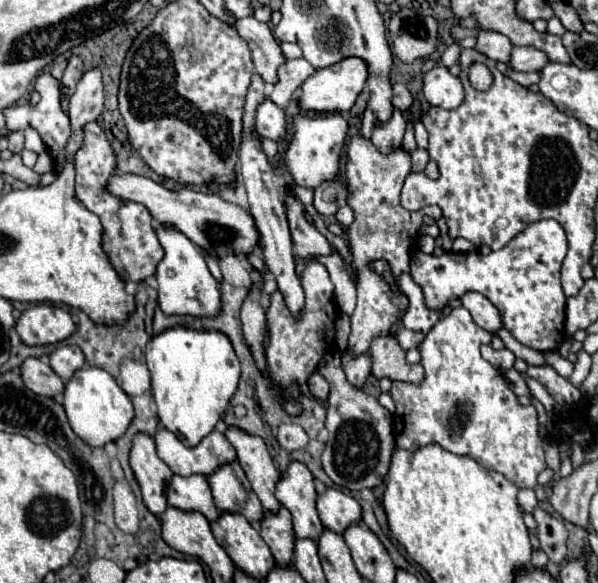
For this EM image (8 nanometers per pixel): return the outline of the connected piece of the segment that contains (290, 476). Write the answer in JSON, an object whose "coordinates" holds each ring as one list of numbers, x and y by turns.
{"coordinates":[[292,461,286,467,286,473,276,483,274,495,292,513,296,537,308,537,316,541,318,535,322,535,324,525,316,513,314,477,304,463]]}

